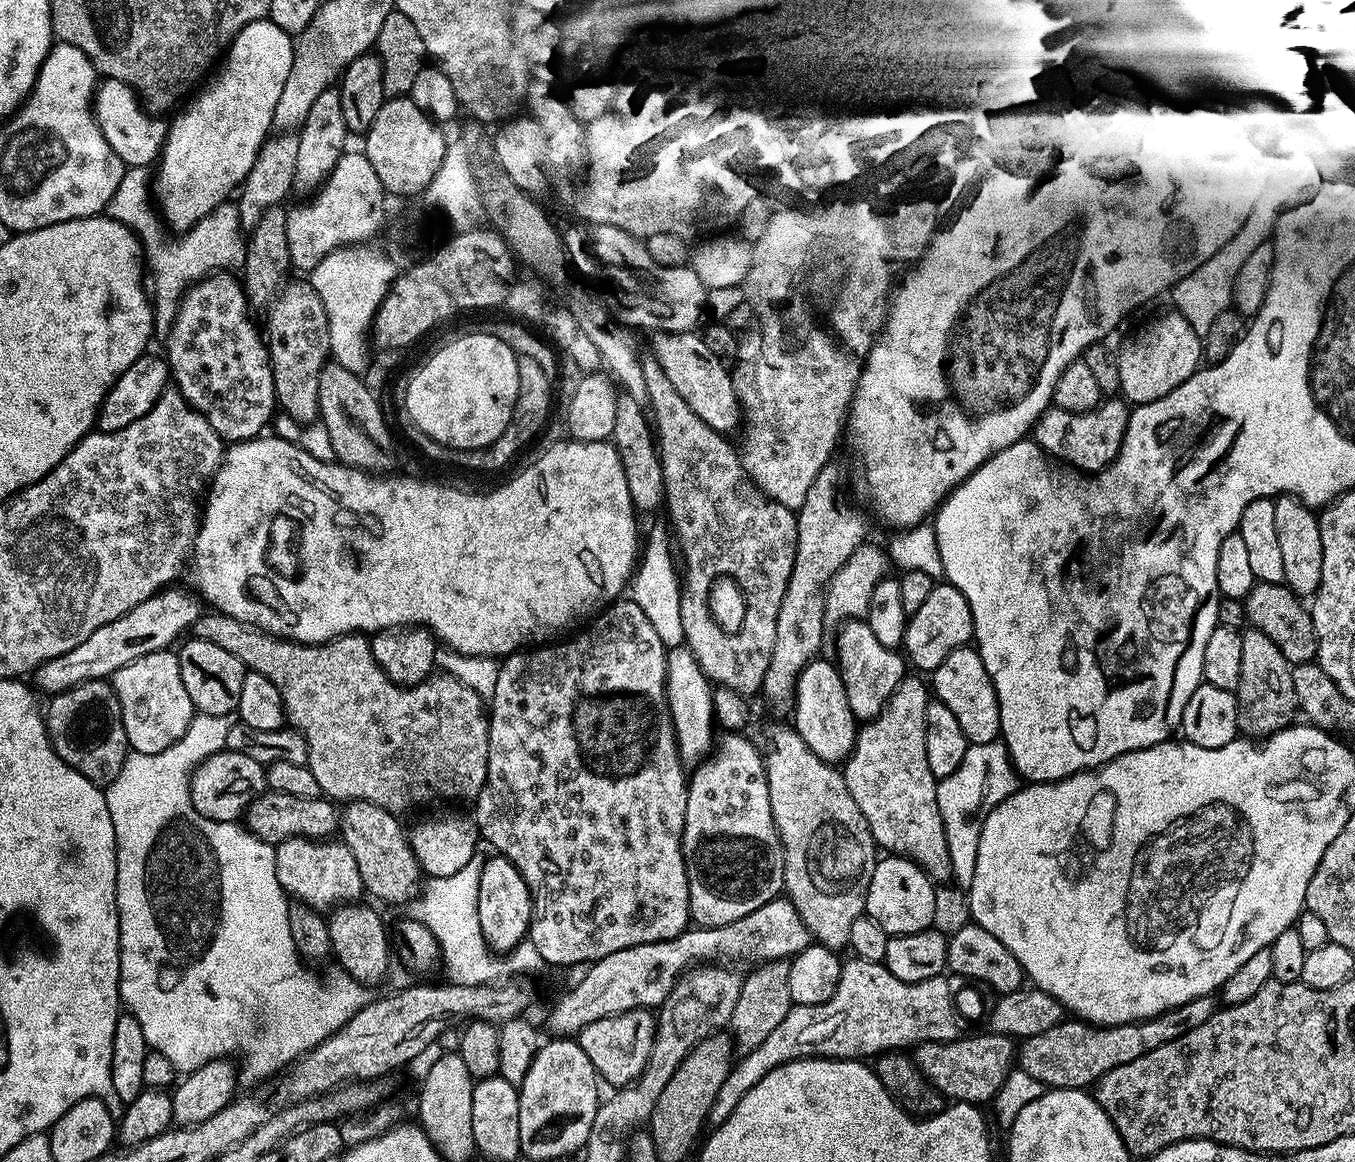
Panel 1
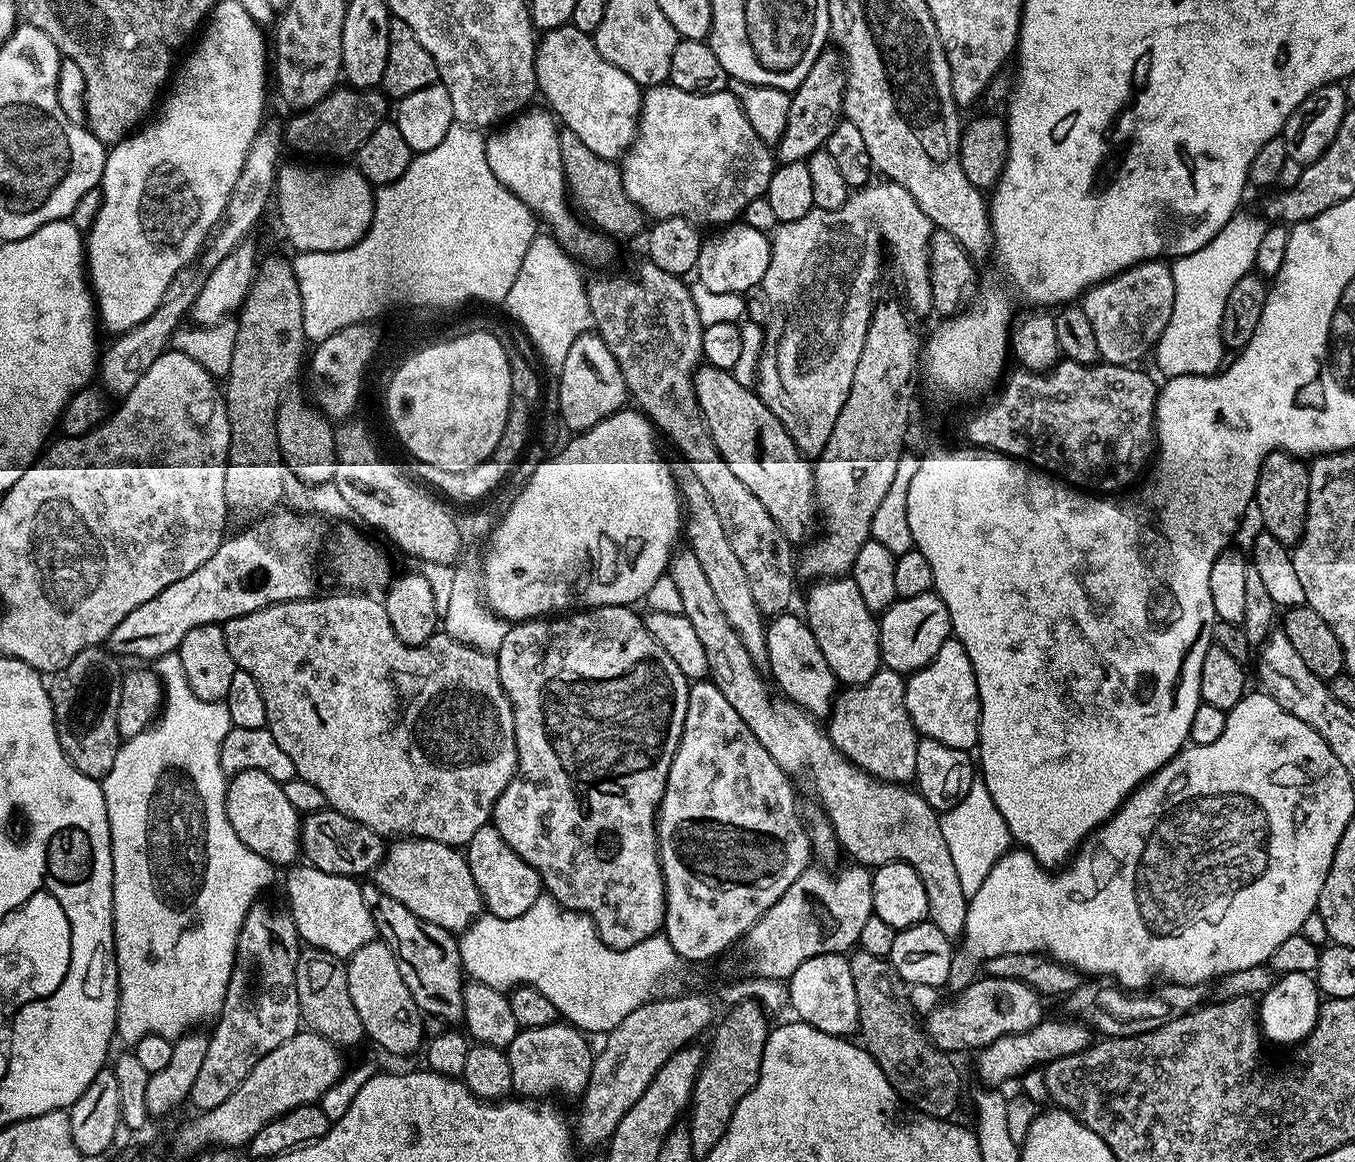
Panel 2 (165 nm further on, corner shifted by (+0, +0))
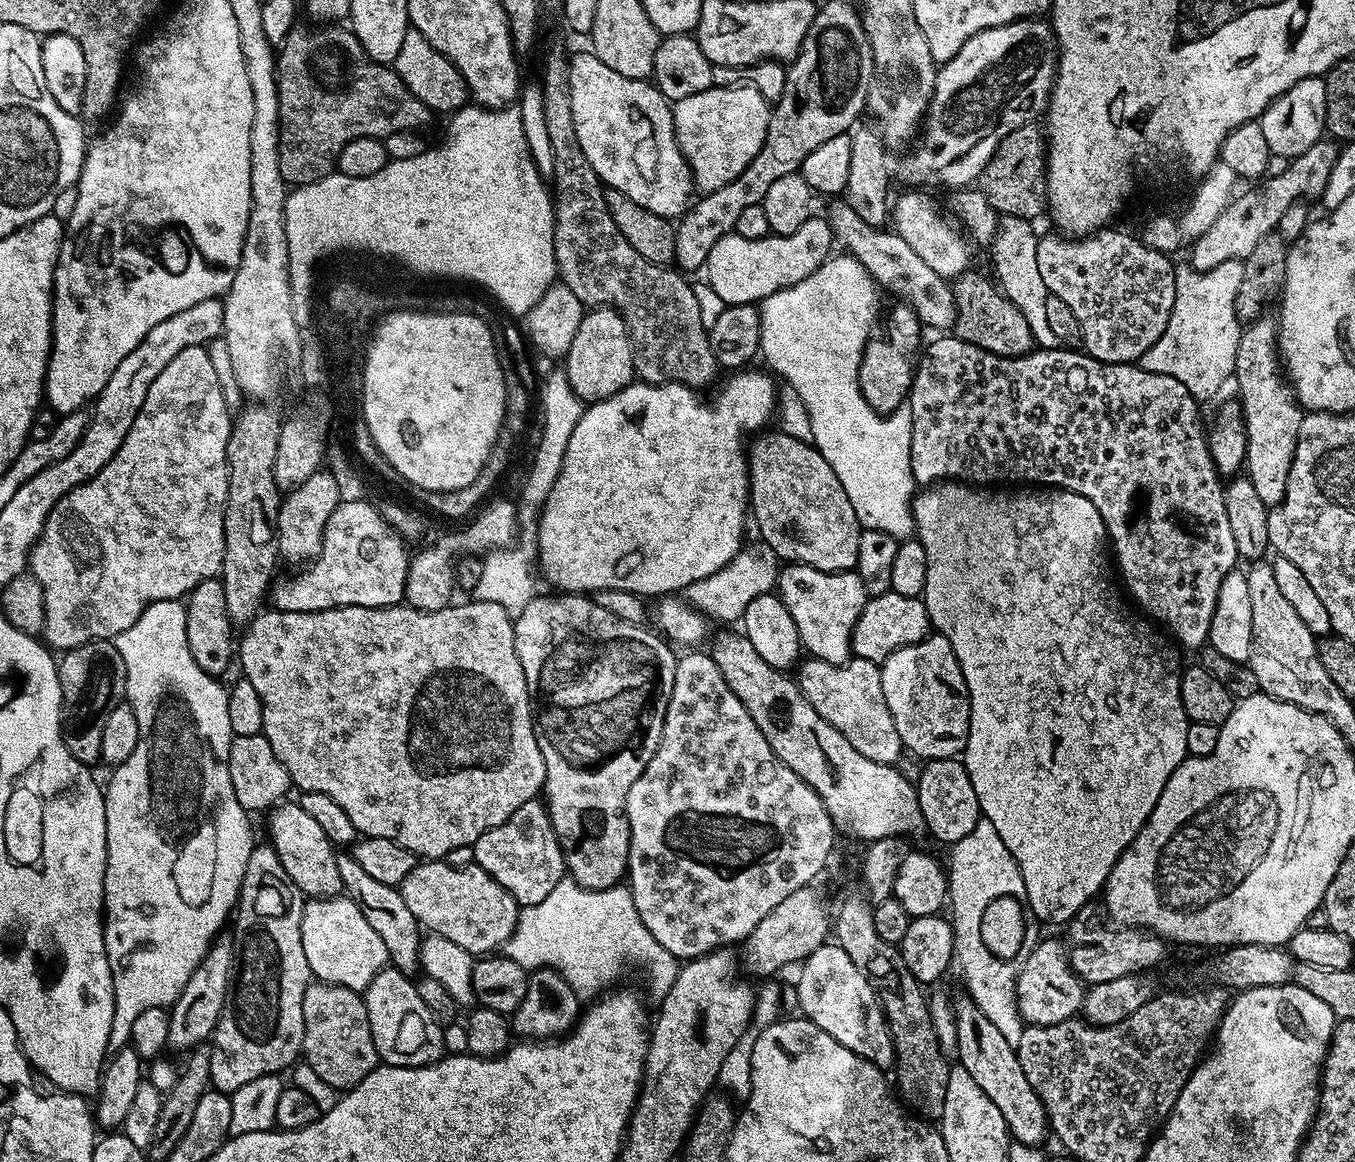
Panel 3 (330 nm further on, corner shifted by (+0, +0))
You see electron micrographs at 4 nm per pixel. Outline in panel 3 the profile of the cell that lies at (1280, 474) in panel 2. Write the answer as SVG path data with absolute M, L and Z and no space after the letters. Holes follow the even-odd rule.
M1263 314L1249 323L1240 334L1234 373L1244 425L1244 468L1248 480L1254 482L1254 490L1270 510L1280 504L1286 494L1286 478L1290 478L1298 430L1306 415L1282 371L1279 335L1275 315Z

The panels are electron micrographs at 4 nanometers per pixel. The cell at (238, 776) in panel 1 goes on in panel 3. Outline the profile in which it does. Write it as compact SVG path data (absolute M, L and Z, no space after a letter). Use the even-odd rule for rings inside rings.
M281 802L267 813L268 836L272 849L282 862L282 870L290 874L294 886L298 886L305 897L339 896L342 892L342 878L338 878L337 849L318 827L318 822L302 810L299 802Z

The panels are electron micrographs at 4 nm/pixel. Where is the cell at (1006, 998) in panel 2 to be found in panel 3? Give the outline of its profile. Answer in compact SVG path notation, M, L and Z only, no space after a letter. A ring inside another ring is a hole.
M1044 940L1019 965L1016 974L1014 1003L1025 1025L1054 1026L1054 1022L1073 1019L1084 1007L1086 985L1074 974L1063 943Z

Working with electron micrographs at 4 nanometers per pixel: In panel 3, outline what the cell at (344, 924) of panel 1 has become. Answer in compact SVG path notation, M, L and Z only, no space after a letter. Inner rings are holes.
M385 966L362 995L366 1014L370 1018L370 1034L374 1038L376 1052L385 1065L423 1068L425 1064L439 1061L445 1055L443 1027L433 1026L430 1010L426 1010L415 983L400 969Z

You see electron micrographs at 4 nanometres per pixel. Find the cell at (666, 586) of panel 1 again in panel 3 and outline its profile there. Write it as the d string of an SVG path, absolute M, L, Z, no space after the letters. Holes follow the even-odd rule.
M759 541L757 545L747 545L722 569L692 583L684 591L686 603L714 620L716 618L724 622L741 621L750 602L762 593L772 592L779 581L779 556L774 554L768 543Z

